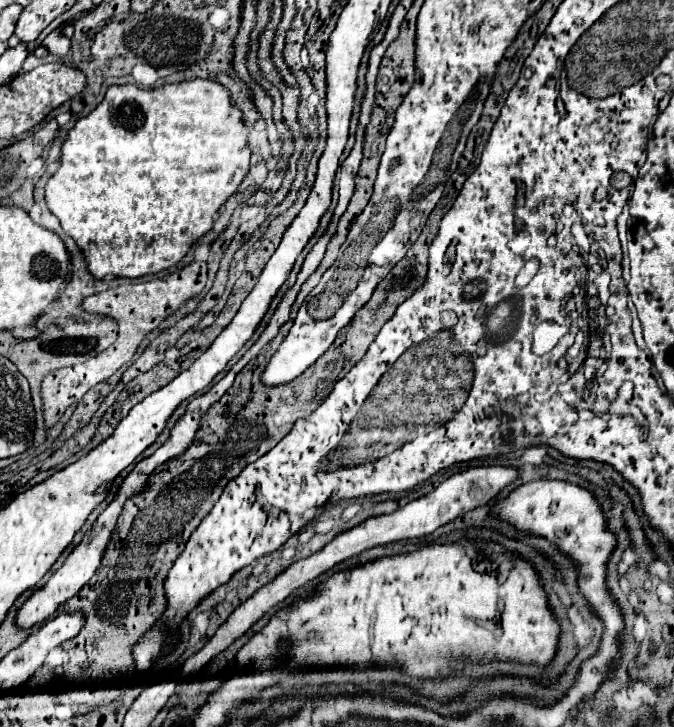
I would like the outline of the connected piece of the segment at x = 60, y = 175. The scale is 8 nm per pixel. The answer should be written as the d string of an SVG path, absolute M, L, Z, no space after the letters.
M188 80L180 84L166 84L160 88L138 88L134 84L124 84L124 86L110 86L102 104L96 106L86 118L78 120L76 126L68 132L68 140L62 146L62 156L60 156L60 168L56 174L48 180L46 184L46 204L54 216L58 216L62 230L76 240L80 246L82 254L86 256L88 270L96 278L106 278L106 276L118 276L118 278L140 278L146 274L154 274L160 270L166 270L170 266L176 266L196 244L204 234L212 230L214 216L218 214L220 206L238 192L238 186L246 178L250 170L250 148L248 148L248 126L244 124L244 114L242 110L232 102L228 88L218 84L216 80Z

